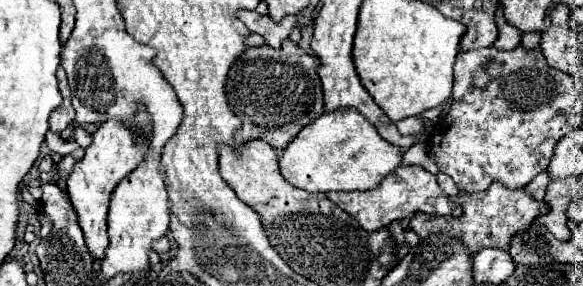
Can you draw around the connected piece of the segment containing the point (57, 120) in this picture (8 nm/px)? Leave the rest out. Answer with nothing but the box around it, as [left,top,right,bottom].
[50,67,74,131]

